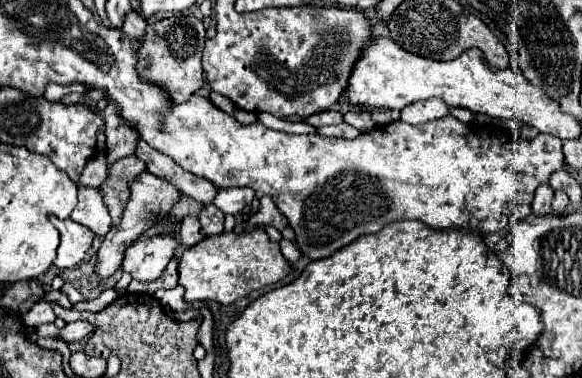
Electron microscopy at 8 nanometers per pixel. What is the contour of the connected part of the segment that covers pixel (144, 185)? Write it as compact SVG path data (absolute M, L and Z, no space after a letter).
M143 172L139 174L135 180L131 180L129 184L129 202L123 210L123 216L121 216L121 222L117 226L111 226L111 230L107 232L107 236L103 238L99 250L97 250L97 264L95 264L95 274L99 278L109 278L113 276L119 268L121 268L121 260L123 260L123 252L125 248L135 240L139 238L143 232L147 232L151 226L155 226L155 222L159 222L161 218L165 218L173 204L179 200L181 192L167 180L163 178L157 178L149 172Z

